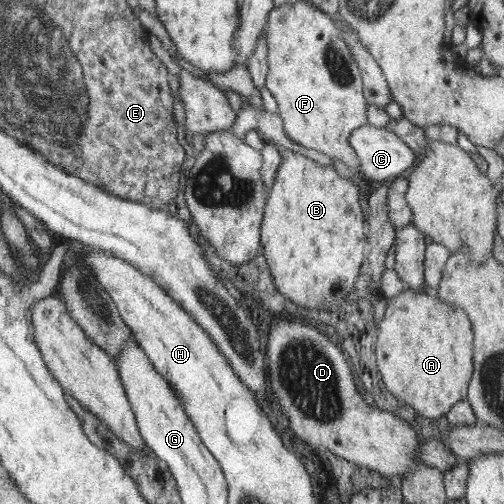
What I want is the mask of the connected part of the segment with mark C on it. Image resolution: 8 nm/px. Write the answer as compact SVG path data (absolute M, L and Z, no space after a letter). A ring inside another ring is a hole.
M365 124L364 127L357 128L349 137L350 144L361 159L361 166L358 171L368 180L387 180L396 179L405 176L418 162L418 154L414 152L410 145L401 139L393 131L386 127L375 127L371 124Z

